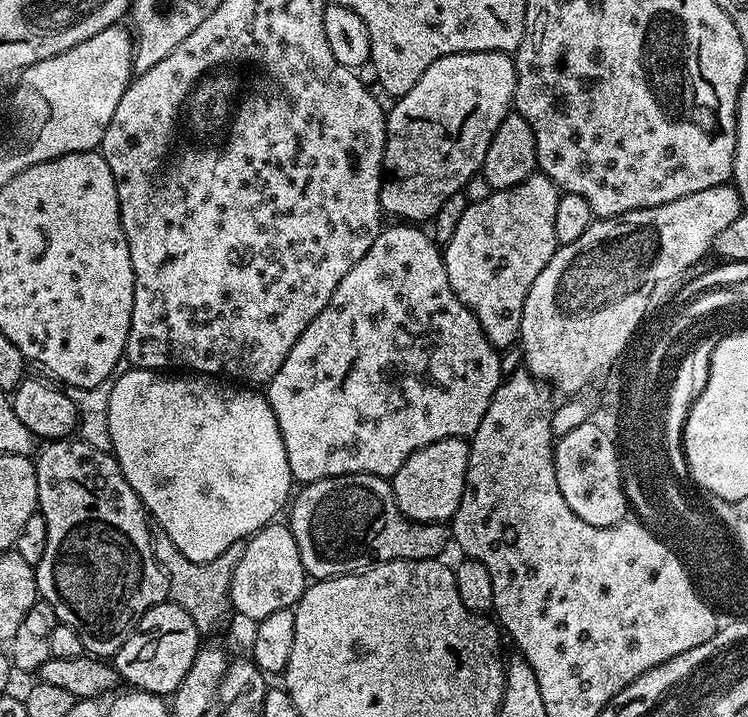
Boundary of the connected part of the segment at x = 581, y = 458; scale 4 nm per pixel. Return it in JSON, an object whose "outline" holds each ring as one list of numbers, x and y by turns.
{"outline":[[580,424,555,441,554,459,558,490,562,490,566,506,570,506,582,522,590,522,590,526,614,526,615,522,610,520,610,496,616,496,617,482,614,480,622,479,622,460,617,450,596,428,583,428]]}

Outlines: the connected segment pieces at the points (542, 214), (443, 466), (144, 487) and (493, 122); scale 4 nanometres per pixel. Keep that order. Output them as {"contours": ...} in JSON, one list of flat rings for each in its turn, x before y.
{"contours":[[[543,174,528,176,512,188,494,190,490,198,468,205,462,222,454,226,454,234,443,245,446,274,454,294,478,318,486,338,498,350,519,341,526,294,557,250,554,213,560,195,561,189]],[[450,436,410,454,390,480,400,513,409,520,419,520,422,524,451,521,456,515,464,493,468,469,468,446,467,439]],[[129,367,127,371,124,373,121,371,115,377,112,393,110,394,112,452,116,457,116,461,120,464,126,482,130,482,130,486,136,491,138,498,150,513,151,519,164,531,165,536,170,538,170,542,174,542,176,549,182,554,186,554,186,558,190,558,190,562,205,564,214,558,218,558,218,554,225,552,231,544,247,541,248,537,253,536,258,529,265,528,267,524,273,523,277,519,276,511,284,503,284,507,289,503,294,481,290,470,290,462,286,462,286,446,282,442,282,434,278,430,274,410,268,405,267,395,260,393,259,396,256,393,259,391,253,390,251,387,233,386,223,379,203,374,165,374,160,370,134,367]],[[463,52,462,54,450,54,438,58,432,65,422,74,422,78,418,78,418,82,404,96,399,97,395,101,393,108,387,109,388,117,388,137,386,138,386,146,384,147,384,171,386,175,383,177,380,186,380,206,385,213,388,212,392,216,401,216,404,222,424,222,427,218,435,217,438,206,442,206,442,202,446,198,450,198,450,194,461,191,464,183,472,176,477,175,484,167,484,159,486,158,486,150,490,146,490,142,494,138,494,134,498,130,498,126,513,111,514,101,516,99,516,62,515,59,507,52]]]}

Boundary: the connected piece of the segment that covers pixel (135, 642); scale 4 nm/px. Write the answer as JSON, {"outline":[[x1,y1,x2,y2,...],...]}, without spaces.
{"outline":[[165,602,146,610,140,617,136,629,117,650,114,667,123,681,126,679,132,683,129,685,133,689,167,697,175,693,182,678,186,678,186,670,190,670,190,662,194,662,201,647,202,633,194,618,190,618,190,614,182,610,182,606]]}

